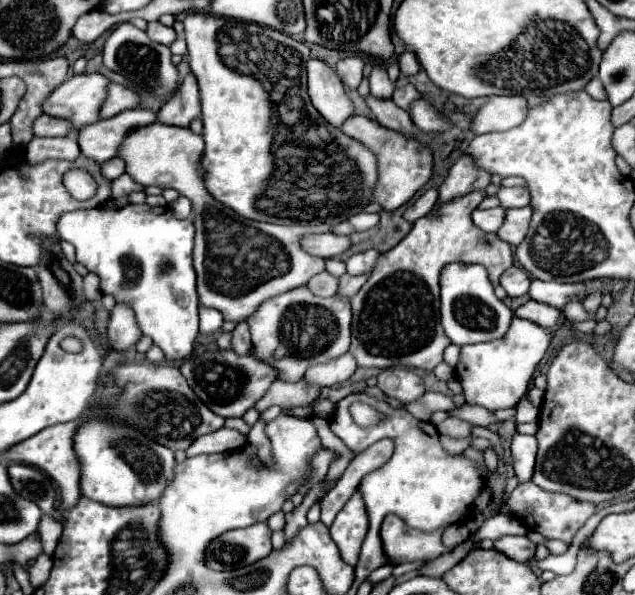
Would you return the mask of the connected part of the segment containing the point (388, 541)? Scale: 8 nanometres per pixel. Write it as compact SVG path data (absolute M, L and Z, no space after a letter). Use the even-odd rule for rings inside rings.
M395 514L385 516L379 534L381 534L381 542L383 542L383 552L387 554L389 564L433 560L433 558L449 552L449 548L441 544L443 530L425 534L421 530L409 528Z

